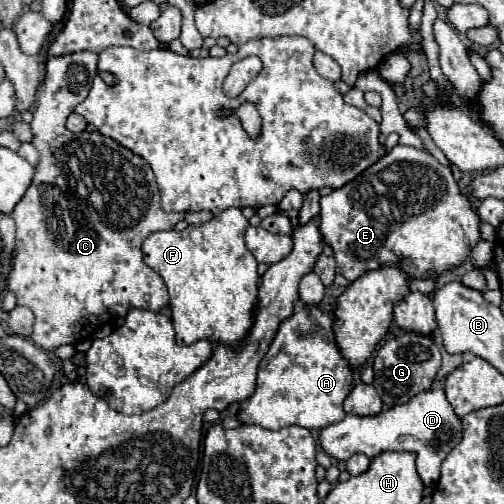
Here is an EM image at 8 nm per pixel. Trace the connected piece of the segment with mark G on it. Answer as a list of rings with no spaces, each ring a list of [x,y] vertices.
[[[408,332],[404,336],[388,340],[374,358],[374,388],[382,398],[384,406],[400,406],[410,402],[414,394],[430,390],[432,380],[440,368],[440,350],[430,336]]]

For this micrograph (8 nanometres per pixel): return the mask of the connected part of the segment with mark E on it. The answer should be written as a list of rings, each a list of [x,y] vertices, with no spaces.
[[[398,144],[392,148],[358,178],[338,190],[332,190],[328,196],[322,196],[320,208],[322,240],[332,248],[338,272],[350,282],[368,270],[380,268],[384,262],[400,264],[402,270],[412,278],[428,278],[434,274],[440,276],[444,270],[462,264],[462,260],[480,240],[480,218],[470,208],[468,198],[460,194],[450,168],[440,164],[426,150],[412,146]]]

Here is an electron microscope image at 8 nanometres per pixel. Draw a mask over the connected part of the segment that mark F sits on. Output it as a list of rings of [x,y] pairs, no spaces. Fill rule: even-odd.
[[[226,208],[224,212],[216,214],[210,222],[204,224],[190,224],[186,230],[164,230],[150,234],[144,244],[144,262],[156,270],[170,292],[171,319],[176,330],[176,342],[188,346],[200,338],[208,338],[214,344],[230,344],[238,346],[246,336],[248,328],[252,326],[252,310],[256,306],[258,296],[258,272],[256,272],[256,258],[244,246],[244,230],[248,220],[238,208]]]

